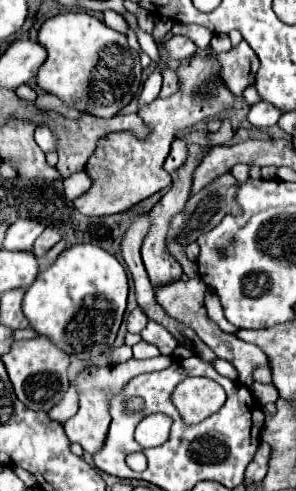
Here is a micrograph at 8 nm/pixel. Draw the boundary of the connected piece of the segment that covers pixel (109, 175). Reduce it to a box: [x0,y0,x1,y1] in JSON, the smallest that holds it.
[73,52,235,216]

